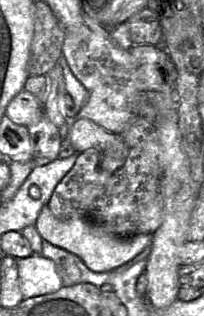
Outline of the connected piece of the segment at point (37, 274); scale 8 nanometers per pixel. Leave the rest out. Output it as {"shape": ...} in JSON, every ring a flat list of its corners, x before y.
{"shape":[[41,254,17,258,17,267,23,298,53,293,63,287,55,263]]}

